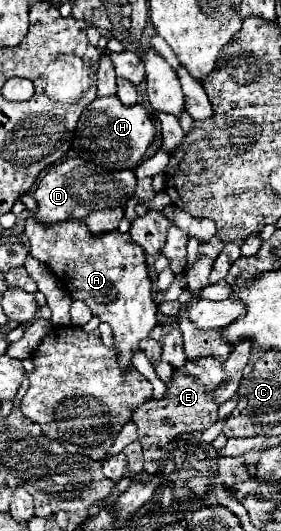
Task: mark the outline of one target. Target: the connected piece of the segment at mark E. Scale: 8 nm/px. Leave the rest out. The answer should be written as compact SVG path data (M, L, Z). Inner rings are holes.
M200 357L196 363L188 361L184 369L174 371L174 379L168 385L164 399L160 401L150 399L134 411L132 421L138 425L138 435L143 449L143 469L146 473L157 473L160 469L160 462L167 453L164 445L170 444L170 441L174 441L184 433L200 433L218 419L214 389L224 381L226 373L222 363L212 357Z

